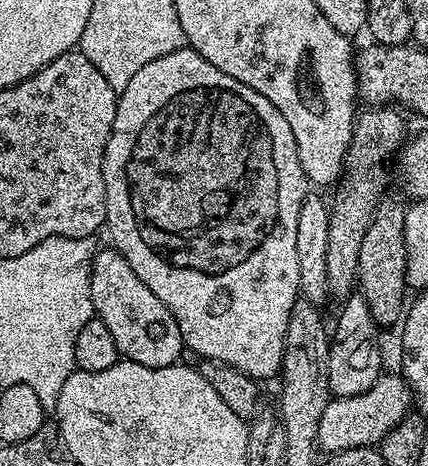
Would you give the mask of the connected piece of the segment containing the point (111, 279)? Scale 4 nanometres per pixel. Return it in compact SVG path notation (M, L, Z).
M99 248L95 252L90 282L95 314L104 323L104 327L108 327L119 354L125 360L140 363L144 367L168 367L181 358L178 356L184 353L184 346L180 327L176 327L176 319L172 311L168 311L168 307L164 307L164 303L160 303L160 299L152 295L152 290L140 280L140 275L136 275L136 271L132 271L132 267L128 267L128 259L124 259L124 255L120 255L117 249Z

